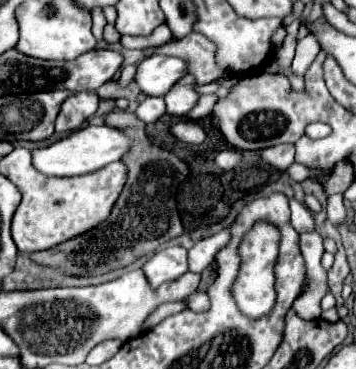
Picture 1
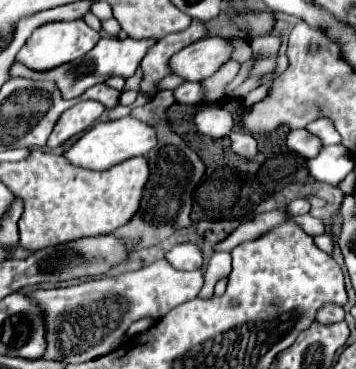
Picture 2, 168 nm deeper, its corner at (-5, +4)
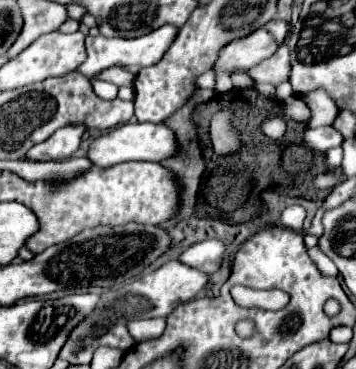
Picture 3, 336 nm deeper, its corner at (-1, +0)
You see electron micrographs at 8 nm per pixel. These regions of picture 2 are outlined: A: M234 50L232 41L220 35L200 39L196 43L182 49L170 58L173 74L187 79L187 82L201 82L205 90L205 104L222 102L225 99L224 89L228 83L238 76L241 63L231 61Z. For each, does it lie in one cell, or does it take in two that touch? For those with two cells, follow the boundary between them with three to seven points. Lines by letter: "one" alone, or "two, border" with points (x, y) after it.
A: two, border (230, 60), (215, 72), (201, 82)

